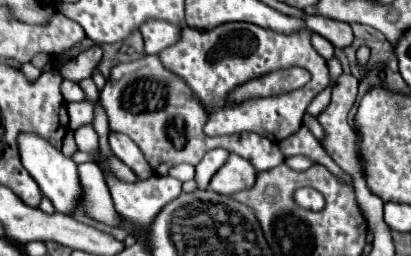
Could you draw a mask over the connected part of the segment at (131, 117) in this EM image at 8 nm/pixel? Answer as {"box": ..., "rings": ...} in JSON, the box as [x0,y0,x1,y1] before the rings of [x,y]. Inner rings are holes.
{"box":[100,56,284,176],"rings":[[[142,56],[128,64],[112,68],[110,78],[102,90],[100,102],[108,114],[110,130],[128,134],[146,156],[146,162],[158,176],[166,176],[168,170],[180,162],[198,164],[202,156],[212,148],[226,148],[252,162],[256,170],[268,170],[284,162],[280,148],[254,132],[240,132],[236,136],[208,138],[202,128],[208,120],[210,108],[202,106],[190,88],[174,72],[168,72],[160,64],[160,56]]]}

